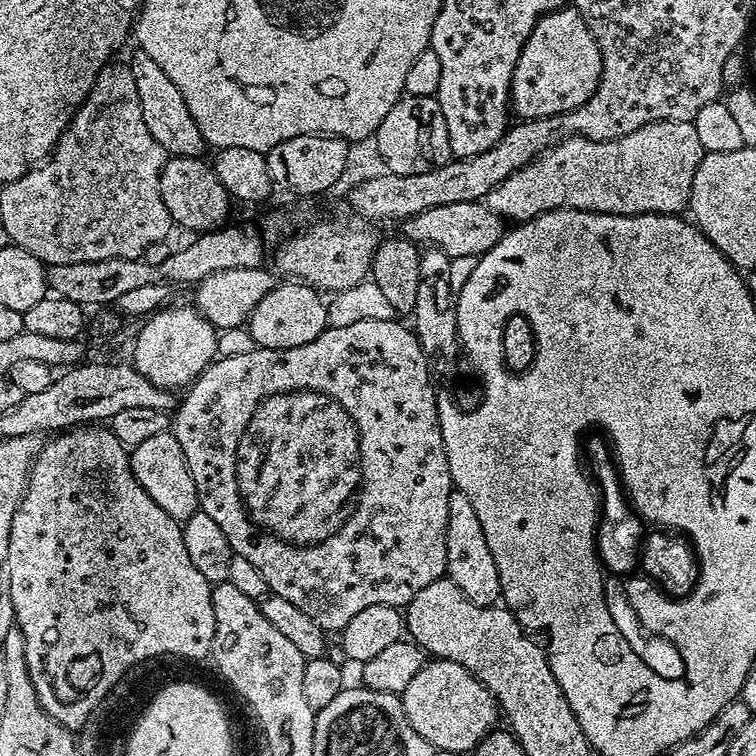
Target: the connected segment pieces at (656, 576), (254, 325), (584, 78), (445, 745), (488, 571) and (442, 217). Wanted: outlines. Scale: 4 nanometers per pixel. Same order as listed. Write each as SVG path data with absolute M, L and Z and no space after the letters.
M600 492L596 496L596 508L592 508L592 560L596 564L596 572L600 572L600 600L611 605L614 600L612 588L624 584L630 580L631 587L637 588L640 584L648 584L648 588L656 590L656 596L660 600L668 599L675 604L688 604L696 592L700 592L700 584L704 584L704 556L700 552L700 544L696 544L696 536L688 532L688 528L680 528L680 524L668 524L665 520L656 520L656 516L648 516L640 504L632 502L630 508L626 508L626 514L638 522L640 536L638 544L633 550L636 552L636 572L628 573L626 570L612 572L602 566L602 560L598 556L602 554L600 548L600 532L604 522L608 522L608 500L606 492Z
M280 282L276 287L254 306L251 316L248 318L246 331L252 335L251 343L262 348L293 348L294 346L306 346L306 342L314 342L318 334L322 334L329 327L328 308L324 305L325 297L311 284L303 282Z
M574 6L546 14L534 26L512 79L513 113L520 120L541 120L582 106L594 94L602 74L602 58L594 34Z
M439 658L429 659L422 670L414 678L410 678L410 686L406 686L402 699L406 718L410 718L410 726L414 726L414 730L418 730L418 734L422 734L422 738L426 738L426 742L430 742L433 749L439 751L441 748L444 752L471 753L473 748L480 745L482 738L497 727L498 705L496 699L492 697L490 690L486 690L486 686L482 686L482 682L478 682L478 678L474 678L474 674L470 674L462 666L458 666L458 662Z
M455 490L450 494L450 510L446 522L446 576L454 582L454 586L458 586L458 590L462 590L462 594L466 594L466 598L470 598L470 602L478 606L490 608L501 599L498 566L494 566L494 554L490 554L486 534L482 534L478 513L474 511L474 506L470 506L470 498L466 498L466 494Z
M471 200L470 202L454 202L446 206L434 206L434 210L426 210L422 214L411 216L409 220L403 221L402 228L404 228L402 229L404 239L411 240L417 246L441 248L447 256L453 258L459 258L459 256L479 258L484 253L489 252L503 238L506 231L506 220L499 213L490 210L487 204L478 200Z

